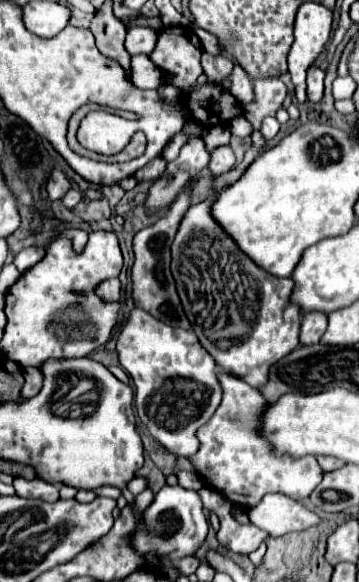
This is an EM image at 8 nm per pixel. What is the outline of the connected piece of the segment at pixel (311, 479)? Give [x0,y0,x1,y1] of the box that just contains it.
[190,370,324,510]

